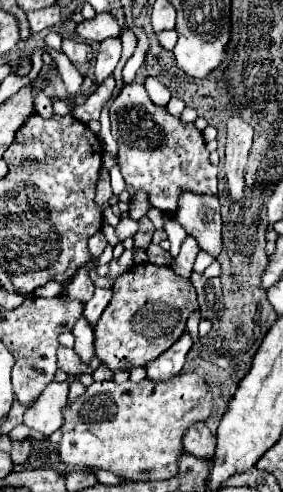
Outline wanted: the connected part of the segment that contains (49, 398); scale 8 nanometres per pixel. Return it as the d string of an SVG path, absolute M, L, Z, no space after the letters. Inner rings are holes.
M71 374L64 382L51 382L37 398L37 402L27 408L25 424L45 436L59 430L63 426L61 410L67 404L70 382L73 380L75 376Z

